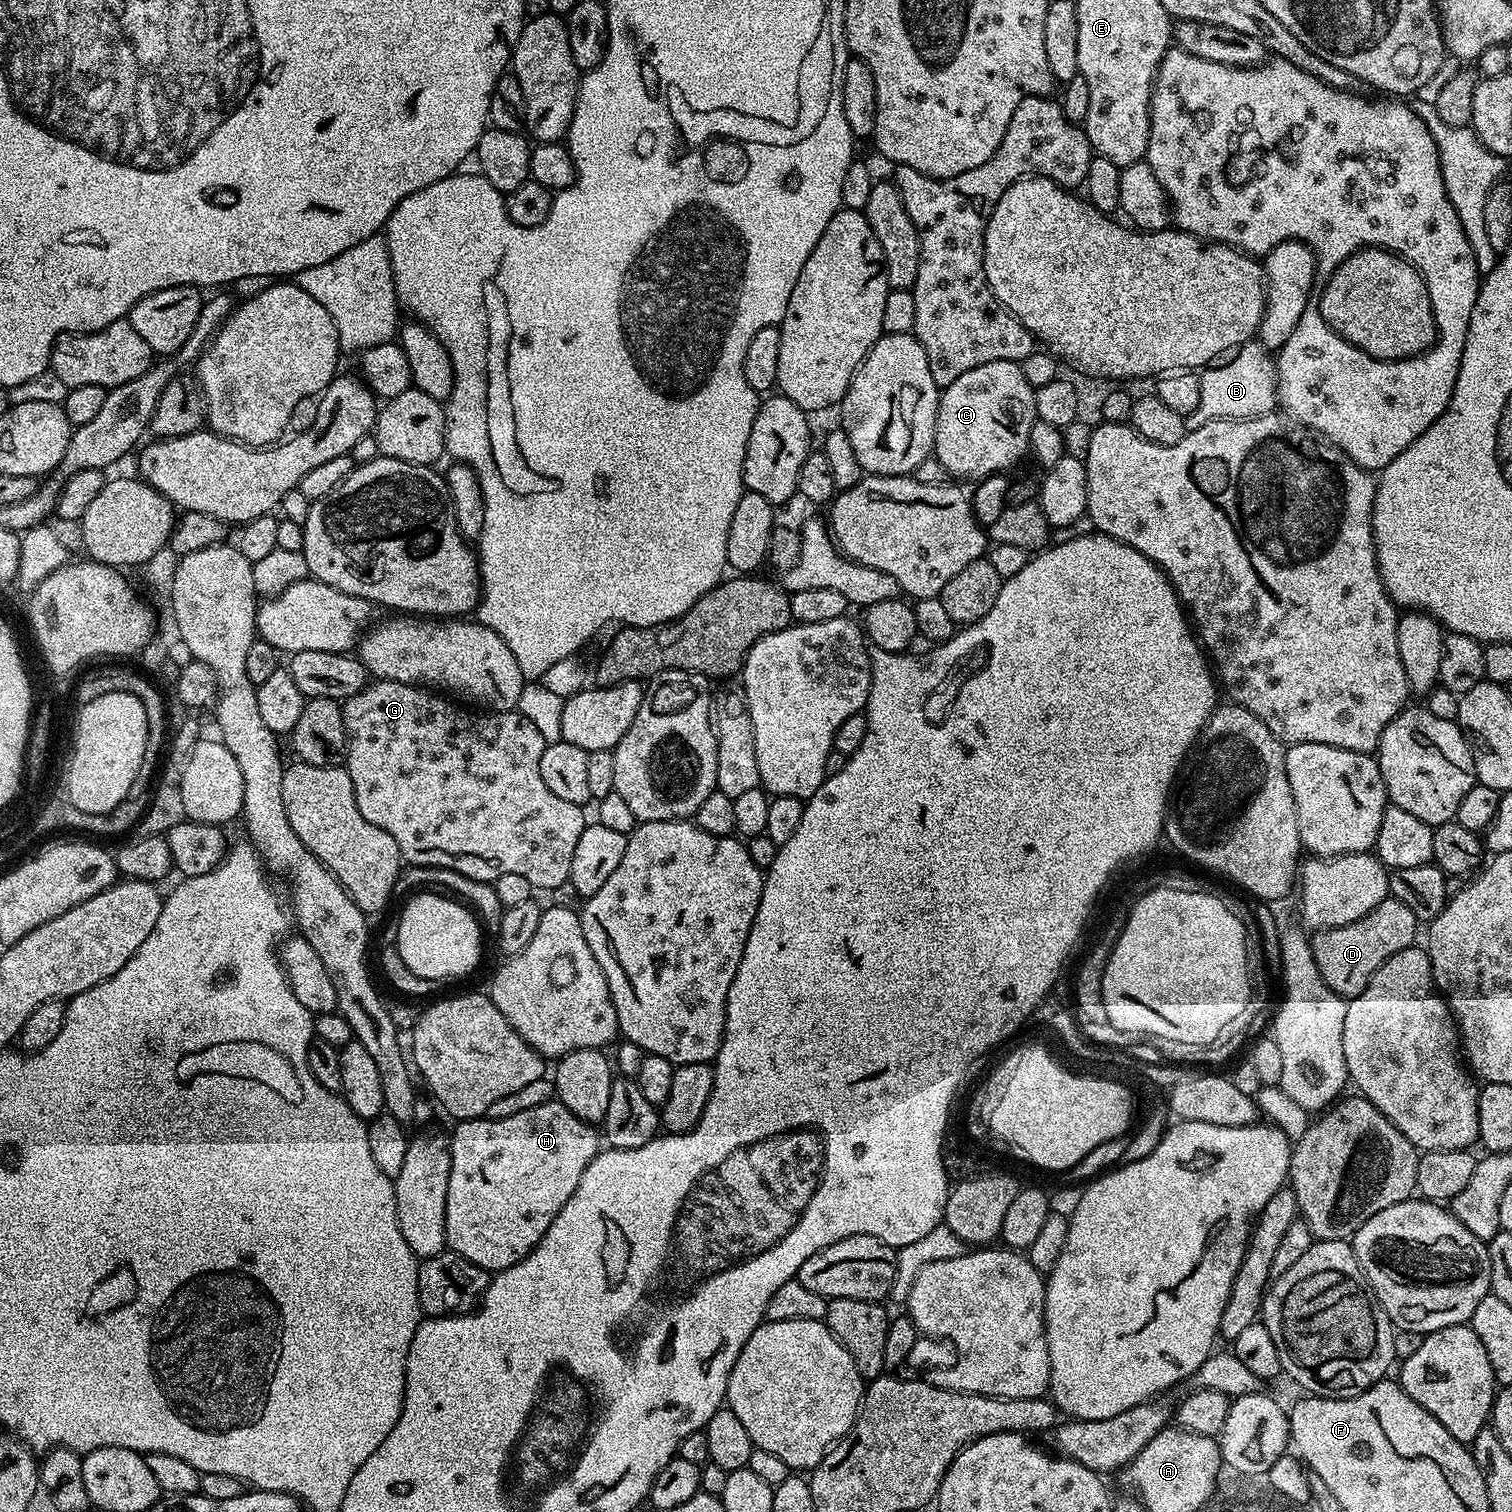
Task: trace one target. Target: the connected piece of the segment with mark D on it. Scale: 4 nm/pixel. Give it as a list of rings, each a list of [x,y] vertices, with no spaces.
[[[1391,898],[1378,902],[1370,914],[1346,926],[1320,930],[1311,937],[1312,957],[1324,983],[1345,998],[1362,994],[1370,978],[1394,954],[1417,943],[1418,921],[1409,907]]]

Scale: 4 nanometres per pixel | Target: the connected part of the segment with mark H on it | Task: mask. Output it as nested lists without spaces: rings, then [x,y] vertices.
[[[556,1098],[547,1100],[542,1106],[533,1106],[530,1110],[522,1110],[522,1114],[514,1114],[510,1118],[461,1120],[455,1126],[457,1128],[450,1132],[452,1161],[449,1170],[449,1189],[446,1190],[445,1238],[447,1247],[462,1258],[474,1262],[474,1266],[485,1268],[490,1274],[504,1272],[510,1266],[525,1260],[540,1245],[540,1240],[546,1234],[546,1230],[550,1230],[550,1222],[554,1222],[554,1218],[558,1218],[558,1210],[562,1210],[562,1206],[566,1206],[566,1202],[570,1202],[570,1194],[574,1194],[574,1190],[578,1190],[578,1182],[582,1182],[582,1174],[586,1170],[586,1166],[590,1166],[590,1162],[596,1157],[597,1152],[601,1151],[601,1133],[593,1125],[570,1114],[570,1110],[566,1110],[566,1106]]]

